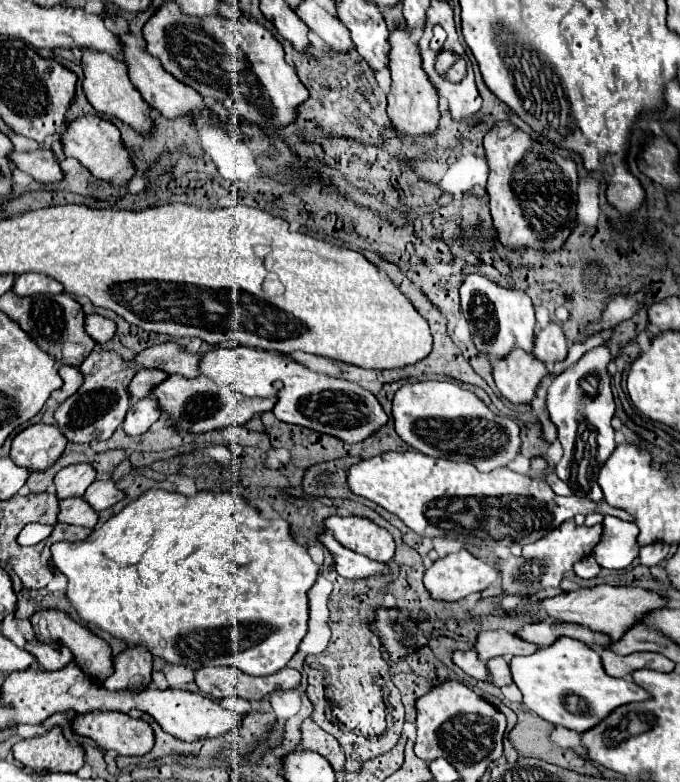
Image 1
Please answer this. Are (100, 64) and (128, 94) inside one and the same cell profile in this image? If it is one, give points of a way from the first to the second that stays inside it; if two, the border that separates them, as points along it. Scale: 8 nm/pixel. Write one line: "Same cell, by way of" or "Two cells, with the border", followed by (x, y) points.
Same cell, by way of (114, 82)

